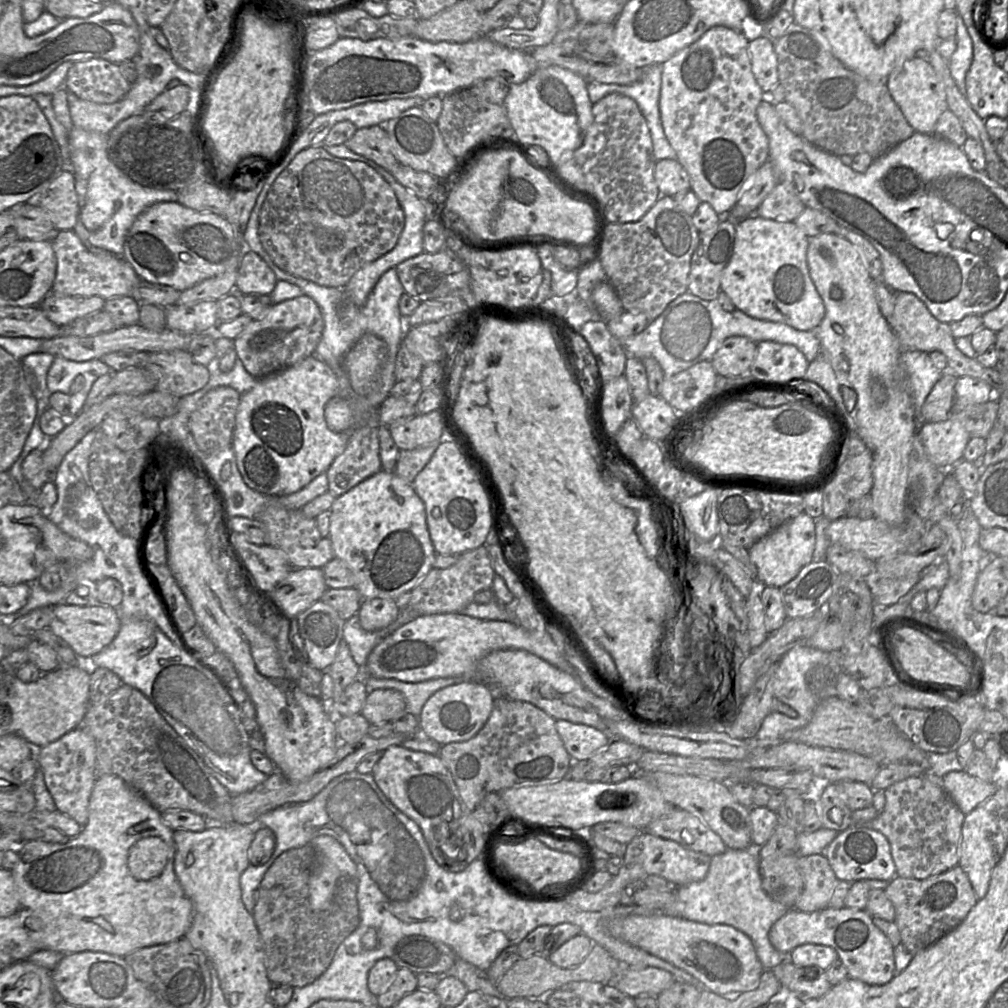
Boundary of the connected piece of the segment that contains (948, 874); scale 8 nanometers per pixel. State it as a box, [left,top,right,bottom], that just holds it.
[884,865,978,956]

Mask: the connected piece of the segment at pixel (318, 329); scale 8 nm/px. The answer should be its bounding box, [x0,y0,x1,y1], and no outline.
[234,295,323,379]

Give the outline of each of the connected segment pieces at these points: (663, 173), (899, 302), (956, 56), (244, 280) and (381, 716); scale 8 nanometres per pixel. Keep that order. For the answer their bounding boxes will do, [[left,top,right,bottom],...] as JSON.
[[654,160,690,197],[892,292,1001,395],[949,13,973,96],[236,251,277,295],[361,689,406,724]]

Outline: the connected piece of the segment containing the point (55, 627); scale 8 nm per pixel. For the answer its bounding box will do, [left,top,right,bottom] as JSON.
[48,602,122,660]

